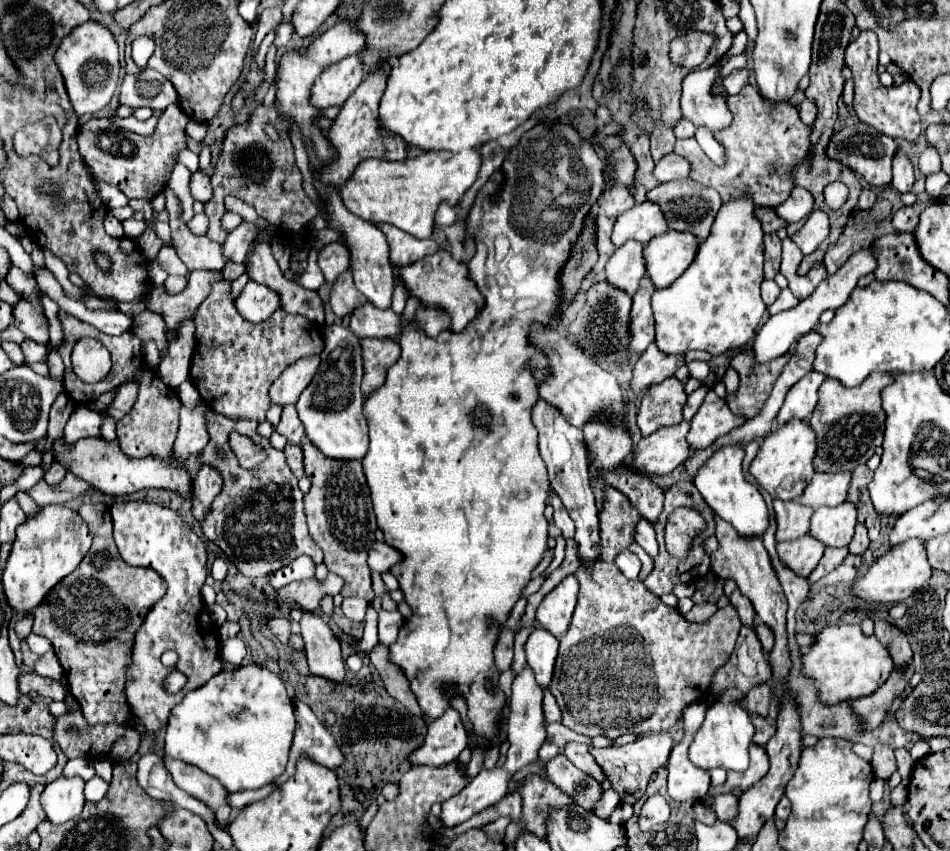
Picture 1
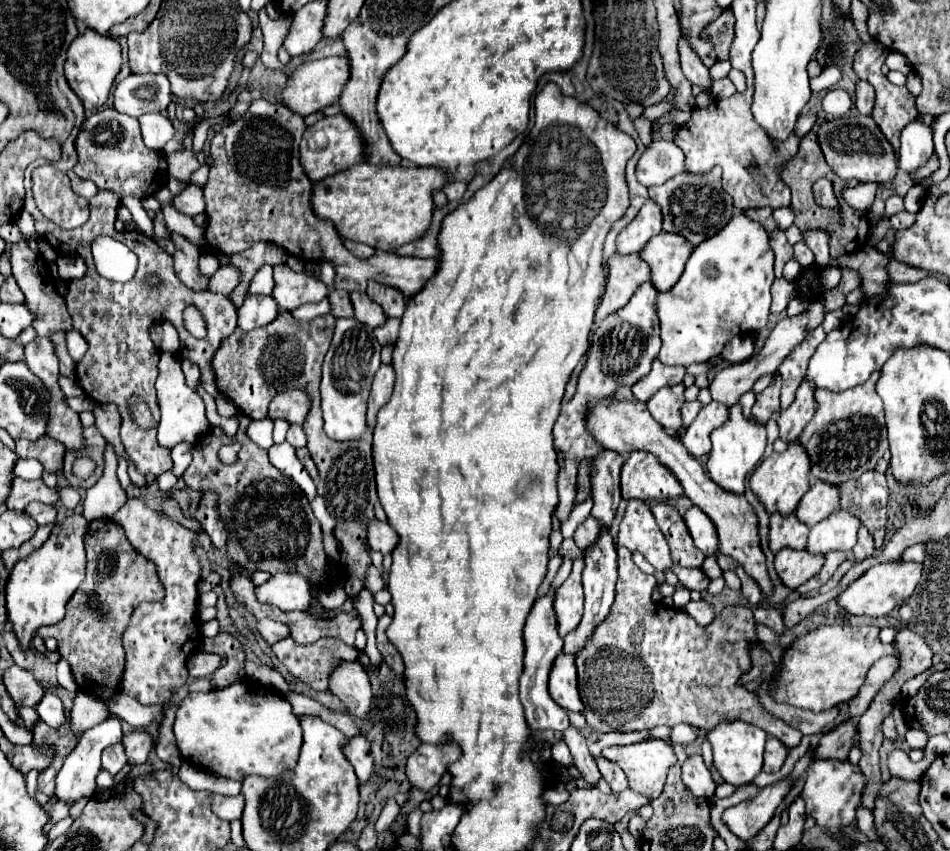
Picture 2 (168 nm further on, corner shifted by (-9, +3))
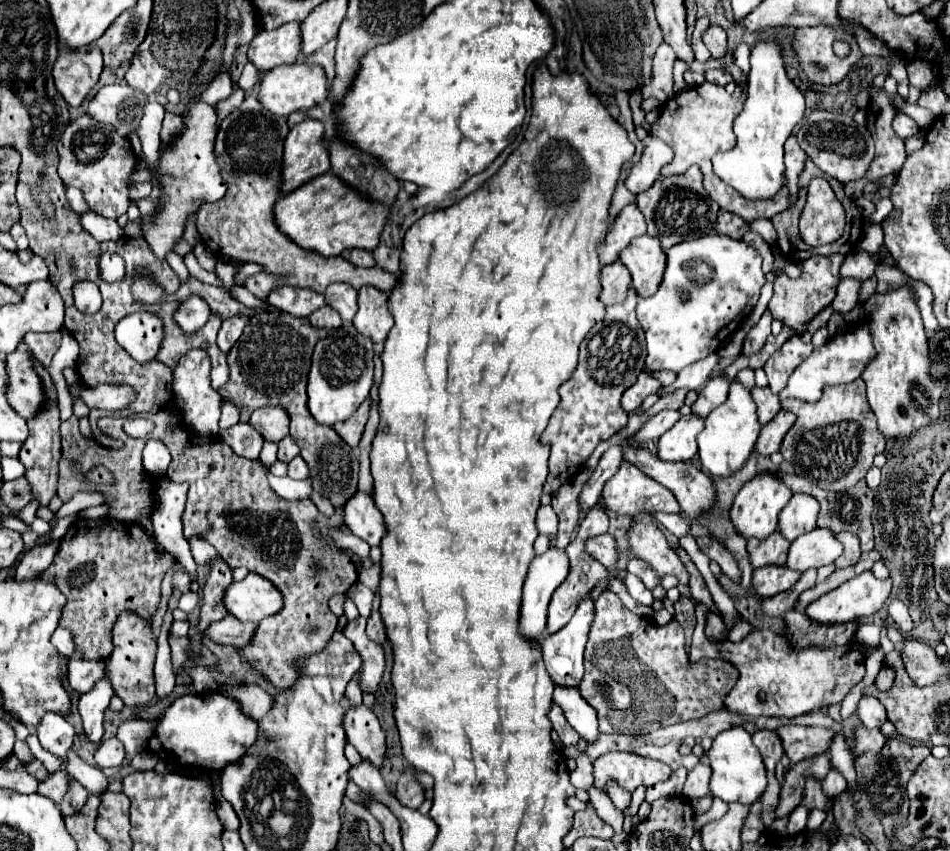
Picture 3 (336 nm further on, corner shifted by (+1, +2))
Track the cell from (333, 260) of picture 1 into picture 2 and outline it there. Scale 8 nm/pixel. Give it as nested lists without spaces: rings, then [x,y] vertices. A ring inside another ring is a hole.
[[[344,240],[344,246],[358,258],[368,258],[374,254],[374,248],[368,244],[360,244],[360,242],[352,242],[352,240]]]

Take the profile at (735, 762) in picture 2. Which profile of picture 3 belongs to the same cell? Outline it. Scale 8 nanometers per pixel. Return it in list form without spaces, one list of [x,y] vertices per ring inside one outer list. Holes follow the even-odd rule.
[[[730,727],[726,731],[722,731],[714,743],[712,749],[708,751],[708,759],[710,759],[710,767],[712,767],[712,779],[710,779],[710,793],[726,803],[742,803],[742,805],[754,805],[766,785],[766,767],[762,763],[760,751],[756,749],[756,745],[752,743],[752,737],[748,731],[744,731],[742,727]]]

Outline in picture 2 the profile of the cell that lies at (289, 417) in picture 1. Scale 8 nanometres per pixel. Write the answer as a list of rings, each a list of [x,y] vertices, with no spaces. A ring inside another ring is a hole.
[[[292,424],[290,430],[288,430],[286,440],[288,440],[294,448],[302,448],[302,446],[306,446],[306,434],[304,434],[304,428],[302,428],[300,424]]]

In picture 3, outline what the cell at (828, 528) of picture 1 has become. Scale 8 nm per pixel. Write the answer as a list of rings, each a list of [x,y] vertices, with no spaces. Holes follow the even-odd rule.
[[[814,529],[802,537],[798,537],[788,551],[786,567],[794,569],[798,573],[804,573],[806,569],[822,567],[828,563],[834,563],[834,559],[842,553],[842,545],[836,539],[836,533],[830,529]]]

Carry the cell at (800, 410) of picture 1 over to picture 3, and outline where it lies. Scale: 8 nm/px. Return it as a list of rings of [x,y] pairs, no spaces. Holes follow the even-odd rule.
[[[780,411],[770,423],[762,425],[762,431],[760,431],[760,437],[754,445],[756,447],[754,451],[758,451],[764,457],[770,457],[772,453],[776,453],[782,445],[782,439],[784,439],[786,431],[794,425],[794,421],[796,421],[796,417],[792,413]]]

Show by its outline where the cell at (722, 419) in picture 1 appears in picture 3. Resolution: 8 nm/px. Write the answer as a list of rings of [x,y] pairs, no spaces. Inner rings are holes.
[[[684,415],[674,423],[672,429],[668,429],[656,447],[656,455],[662,457],[662,461],[690,461],[698,447],[696,447],[696,435],[704,429],[704,419],[698,419],[696,415]]]

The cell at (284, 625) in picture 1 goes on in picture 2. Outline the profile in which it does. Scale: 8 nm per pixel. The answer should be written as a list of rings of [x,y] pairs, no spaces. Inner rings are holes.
[[[264,618],[264,620],[258,622],[258,632],[262,634],[262,638],[268,644],[276,644],[276,640],[282,640],[282,638],[288,638],[290,636],[286,624],[276,622],[276,620],[270,620],[270,618]]]

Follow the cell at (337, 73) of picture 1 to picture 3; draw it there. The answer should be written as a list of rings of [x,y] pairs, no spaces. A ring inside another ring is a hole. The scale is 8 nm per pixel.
[[[308,63],[280,65],[270,69],[260,81],[258,101],[264,105],[264,109],[280,117],[288,117],[294,111],[306,111],[310,107],[316,107],[324,99],[326,99],[326,75],[320,65],[308,65]]]

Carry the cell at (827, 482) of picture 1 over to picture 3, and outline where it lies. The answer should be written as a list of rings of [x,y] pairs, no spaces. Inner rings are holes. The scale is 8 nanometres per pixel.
[[[796,493],[788,501],[788,505],[780,511],[778,517],[778,533],[786,537],[788,541],[794,541],[796,537],[808,533],[816,527],[816,515],[818,515],[818,501],[810,495]]]

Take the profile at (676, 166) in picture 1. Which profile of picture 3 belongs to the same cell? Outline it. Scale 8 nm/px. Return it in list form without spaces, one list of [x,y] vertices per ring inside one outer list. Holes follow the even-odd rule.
[[[648,135],[642,143],[644,143],[642,159],[630,169],[630,175],[624,181],[626,189],[632,191],[634,195],[650,189],[652,183],[660,177],[660,169],[674,157],[672,149],[658,137]]]

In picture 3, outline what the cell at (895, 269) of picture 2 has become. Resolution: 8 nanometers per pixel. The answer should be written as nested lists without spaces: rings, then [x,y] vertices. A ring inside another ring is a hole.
[[[876,277],[868,279],[862,283],[862,289],[860,289],[860,299],[858,299],[858,305],[864,305],[866,301],[875,293],[876,291]]]

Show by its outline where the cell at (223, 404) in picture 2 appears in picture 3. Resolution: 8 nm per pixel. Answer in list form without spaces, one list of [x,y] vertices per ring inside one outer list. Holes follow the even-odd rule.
[[[224,401],[224,403],[222,403],[220,429],[230,429],[230,427],[234,427],[238,421],[240,421],[240,413],[238,413],[238,409],[236,409],[232,403]]]

